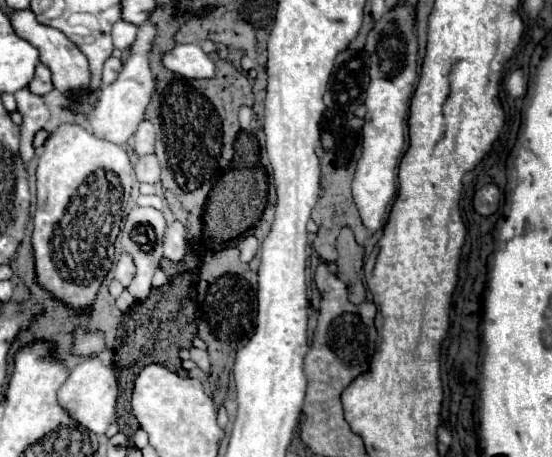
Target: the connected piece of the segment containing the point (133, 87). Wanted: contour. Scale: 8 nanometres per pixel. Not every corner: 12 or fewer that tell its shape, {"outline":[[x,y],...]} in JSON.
{"outline":[[155,25],[137,27],[119,77],[103,85],[91,131],[125,143],[155,89]]}

